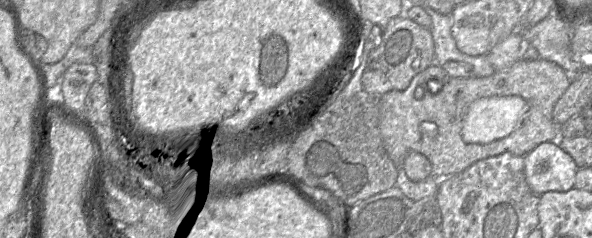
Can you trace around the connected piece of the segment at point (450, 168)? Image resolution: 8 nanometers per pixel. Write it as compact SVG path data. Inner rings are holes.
M542 58L521 59L488 77L447 78L442 88L437 87L439 80L439 77L430 77L427 67L411 80L405 90L388 91L379 99L380 134L396 167L409 152L418 152L430 161L433 177L441 180L462 172L479 160L505 152L524 157L541 143L558 141L561 136L561 125L553 121L552 111L569 87L570 79L565 70L554 62ZM502 96L519 96L529 106L511 134L488 144L464 143L462 121L469 106L478 99Z

